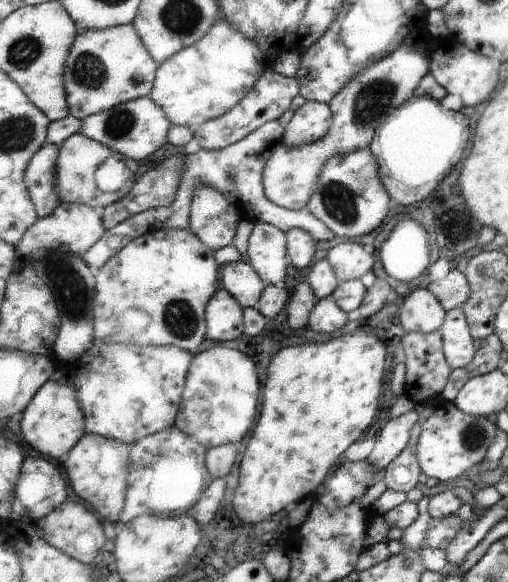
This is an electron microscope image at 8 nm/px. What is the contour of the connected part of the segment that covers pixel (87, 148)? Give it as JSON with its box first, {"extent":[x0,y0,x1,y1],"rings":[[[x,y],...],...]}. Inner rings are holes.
{"extent":[57,133,131,209],"rings":[[[77,133],[67,143],[63,143],[61,155],[57,161],[57,183],[59,183],[59,191],[61,191],[63,201],[97,205],[97,209],[105,209],[107,205],[113,205],[121,197],[125,197],[127,191],[131,189],[131,185],[121,187],[121,191],[117,191],[117,193],[103,193],[97,185],[97,171],[101,171],[101,167],[105,163],[109,163],[109,159],[113,159],[113,157],[119,157],[119,155],[115,155],[109,147],[105,147],[97,141],[87,139],[83,133]]]}

